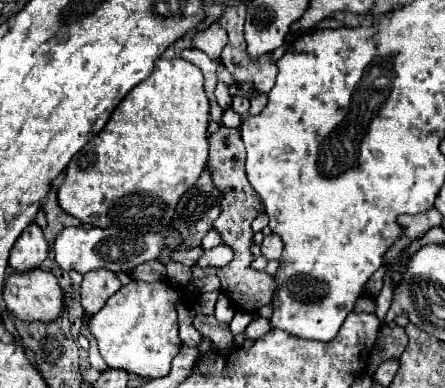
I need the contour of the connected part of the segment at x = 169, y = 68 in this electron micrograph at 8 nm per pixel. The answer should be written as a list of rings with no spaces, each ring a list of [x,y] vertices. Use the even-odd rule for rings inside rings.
[[[160,58],[154,64],[152,76],[148,76],[148,80],[140,82],[132,92],[128,92],[128,96],[112,112],[104,130],[98,132],[66,166],[66,182],[58,188],[58,202],[60,202],[62,210],[68,212],[70,216],[78,218],[80,222],[92,224],[96,228],[114,226],[114,228],[122,228],[122,230],[128,230],[128,232],[150,232],[150,230],[166,232],[168,226],[172,226],[172,220],[176,216],[176,204],[178,204],[180,196],[184,196],[184,192],[188,192],[188,188],[192,188],[192,184],[196,184],[200,174],[206,170],[206,162],[208,162],[208,122],[210,122],[210,102],[208,102],[208,96],[204,92],[202,70],[198,66],[186,62],[184,58],[172,58],[172,60]]]

